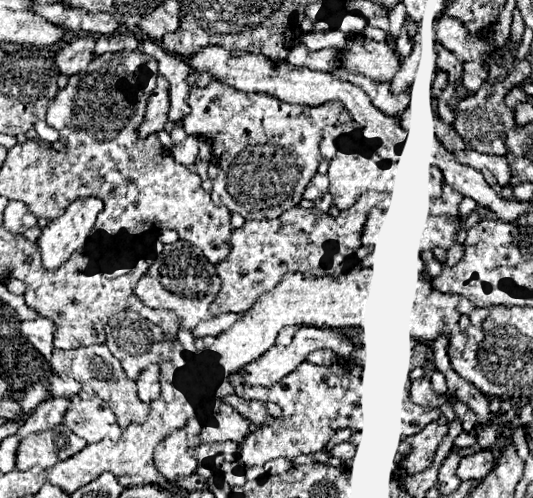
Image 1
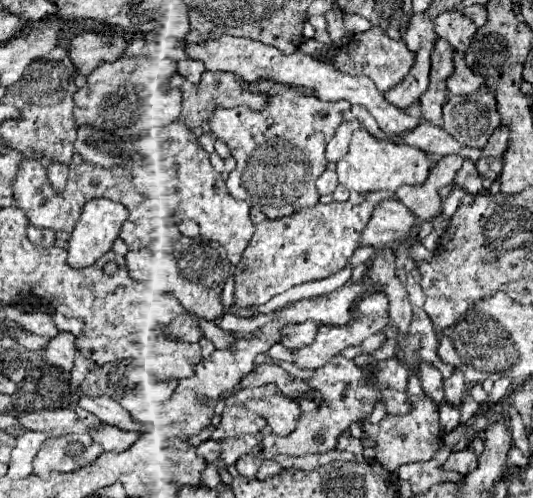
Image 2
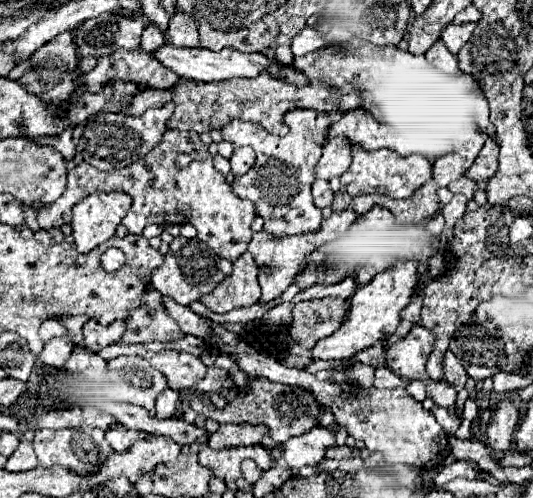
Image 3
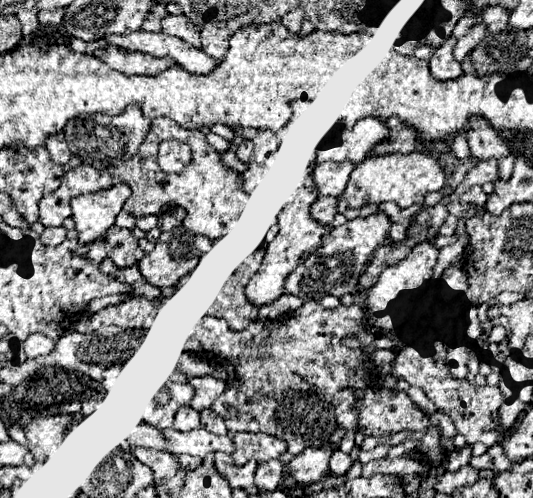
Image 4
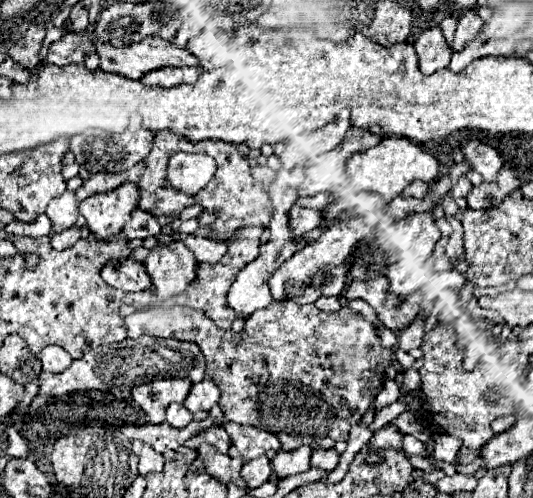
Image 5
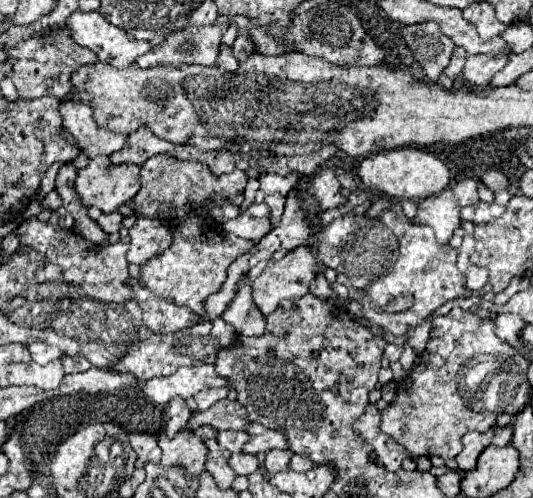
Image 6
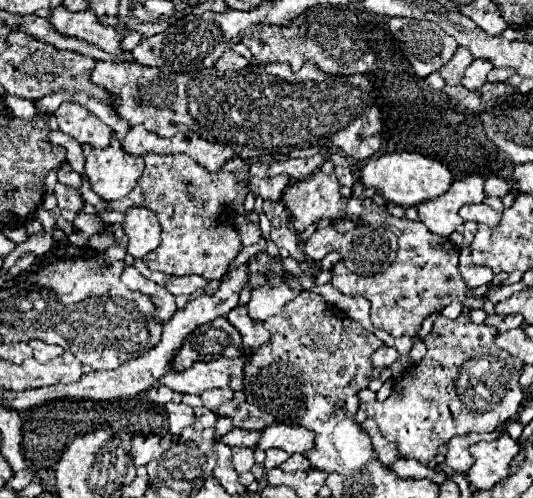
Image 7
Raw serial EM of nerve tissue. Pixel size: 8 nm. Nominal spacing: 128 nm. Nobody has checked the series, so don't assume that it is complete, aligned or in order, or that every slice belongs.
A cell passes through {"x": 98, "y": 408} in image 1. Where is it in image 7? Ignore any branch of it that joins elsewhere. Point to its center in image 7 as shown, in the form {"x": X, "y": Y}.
{"x": 145, "y": 448}

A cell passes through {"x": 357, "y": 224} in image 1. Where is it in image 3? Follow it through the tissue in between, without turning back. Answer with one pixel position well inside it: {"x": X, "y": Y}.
{"x": 280, "y": 260}

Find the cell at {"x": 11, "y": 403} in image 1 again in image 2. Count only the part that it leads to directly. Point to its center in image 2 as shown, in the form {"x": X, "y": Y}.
{"x": 72, "y": 421}

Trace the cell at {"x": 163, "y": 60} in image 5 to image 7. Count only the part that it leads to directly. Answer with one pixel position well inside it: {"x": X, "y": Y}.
{"x": 85, "y": 25}

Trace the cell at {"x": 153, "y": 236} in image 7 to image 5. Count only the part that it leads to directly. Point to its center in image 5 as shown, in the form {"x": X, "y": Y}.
{"x": 172, "y": 267}

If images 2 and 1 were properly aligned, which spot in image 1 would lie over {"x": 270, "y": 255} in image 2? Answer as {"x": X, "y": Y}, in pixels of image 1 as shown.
{"x": 252, "y": 260}

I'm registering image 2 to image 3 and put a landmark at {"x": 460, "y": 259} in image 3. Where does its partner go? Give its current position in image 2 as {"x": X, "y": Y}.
{"x": 460, "y": 252}

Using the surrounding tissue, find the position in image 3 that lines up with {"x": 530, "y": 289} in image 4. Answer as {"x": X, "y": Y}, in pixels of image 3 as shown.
{"x": 524, "y": 285}

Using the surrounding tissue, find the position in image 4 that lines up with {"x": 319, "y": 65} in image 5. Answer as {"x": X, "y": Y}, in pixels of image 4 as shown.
{"x": 314, "y": 64}

